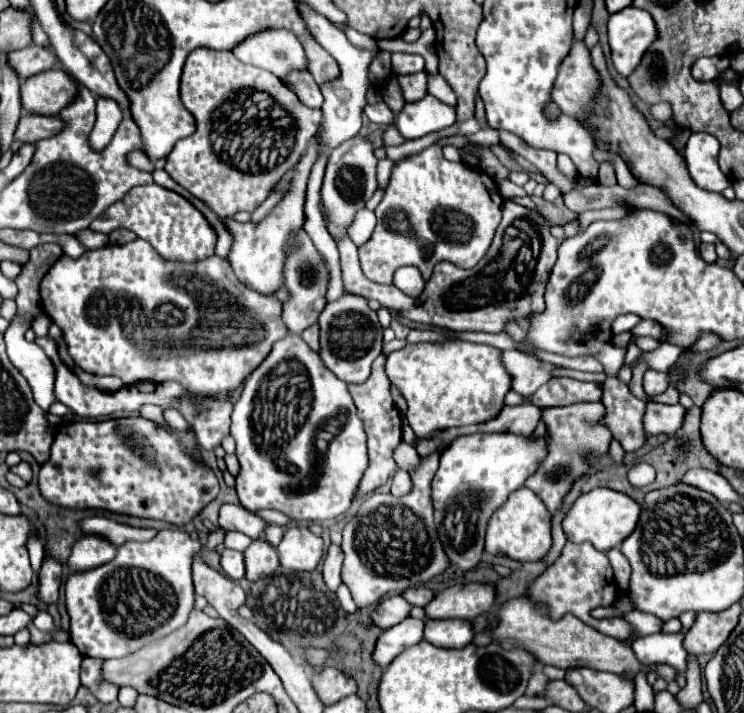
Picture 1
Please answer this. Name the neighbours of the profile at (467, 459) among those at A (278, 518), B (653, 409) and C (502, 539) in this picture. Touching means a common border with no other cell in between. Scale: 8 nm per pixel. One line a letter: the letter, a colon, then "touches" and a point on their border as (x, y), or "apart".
A: apart
B: apart
C: touches (493, 514)

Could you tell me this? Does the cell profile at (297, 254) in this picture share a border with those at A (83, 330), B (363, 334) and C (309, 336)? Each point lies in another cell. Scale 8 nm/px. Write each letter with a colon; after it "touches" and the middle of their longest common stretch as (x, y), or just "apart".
A: touches (283, 320)
B: touches (320, 312)
C: touches (308, 327)

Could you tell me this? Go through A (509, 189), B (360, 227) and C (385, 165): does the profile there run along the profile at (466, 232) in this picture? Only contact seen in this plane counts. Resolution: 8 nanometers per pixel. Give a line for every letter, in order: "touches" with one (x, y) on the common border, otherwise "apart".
A: touches (500, 191)
B: touches (373, 229)
C: touches (390, 175)

